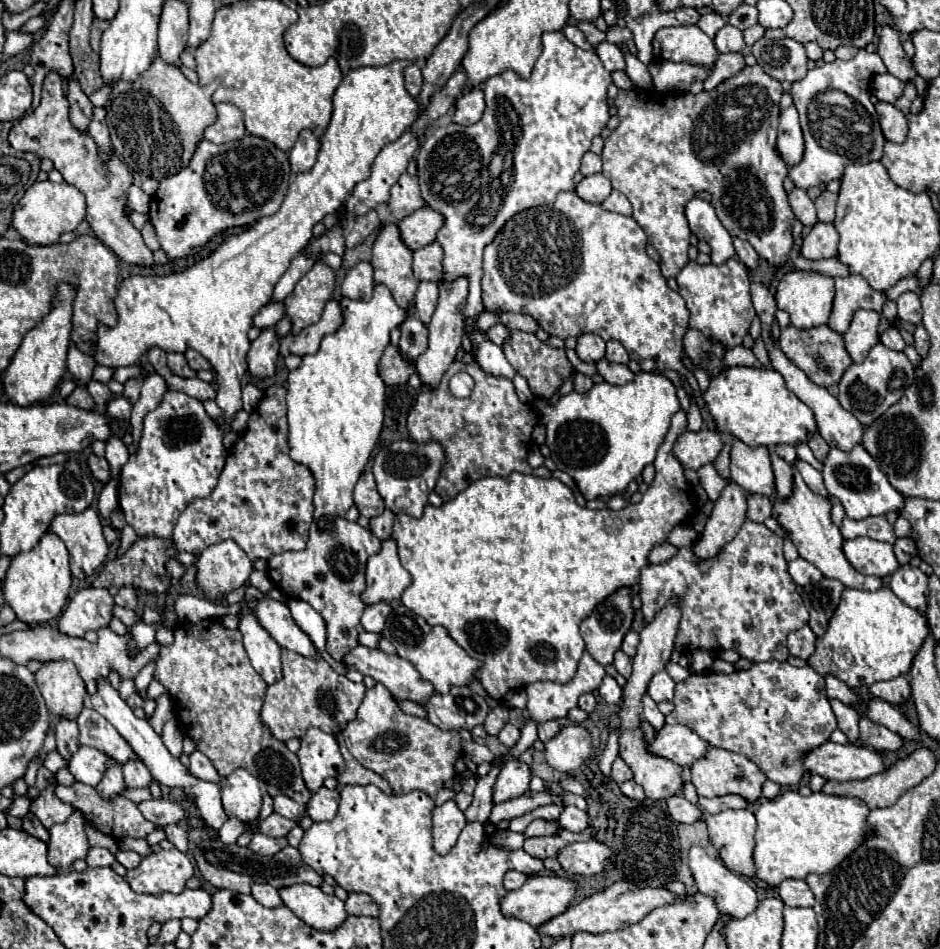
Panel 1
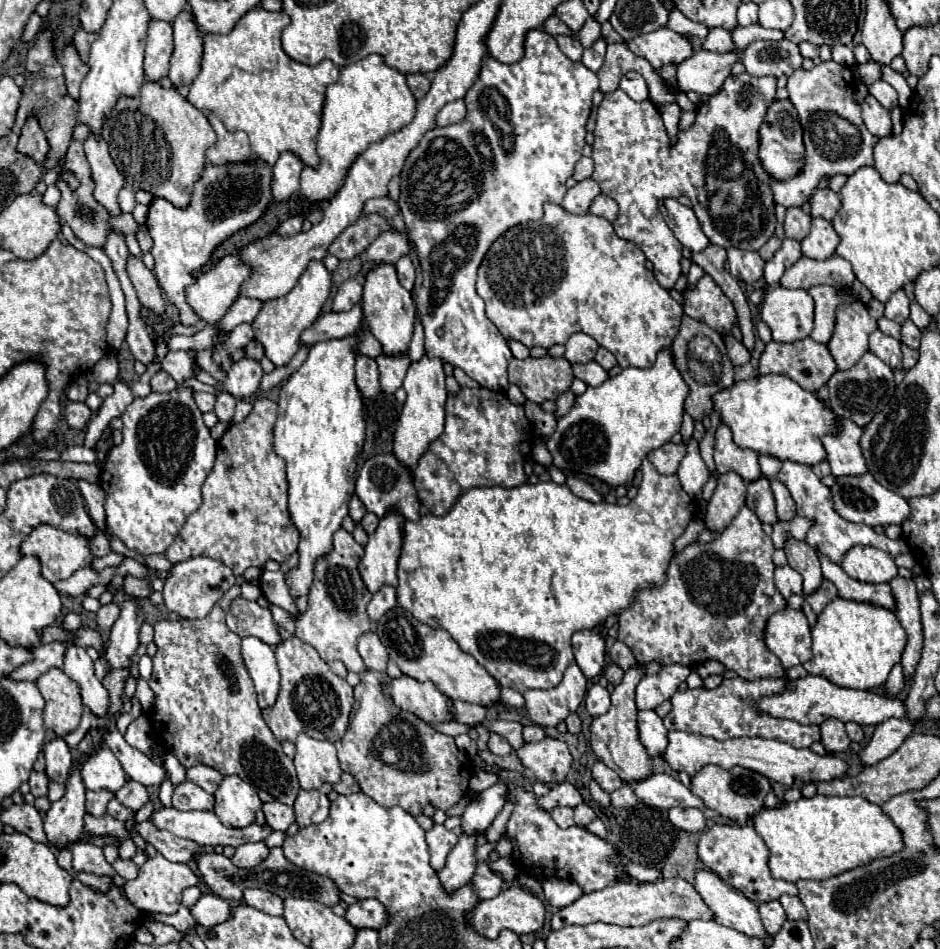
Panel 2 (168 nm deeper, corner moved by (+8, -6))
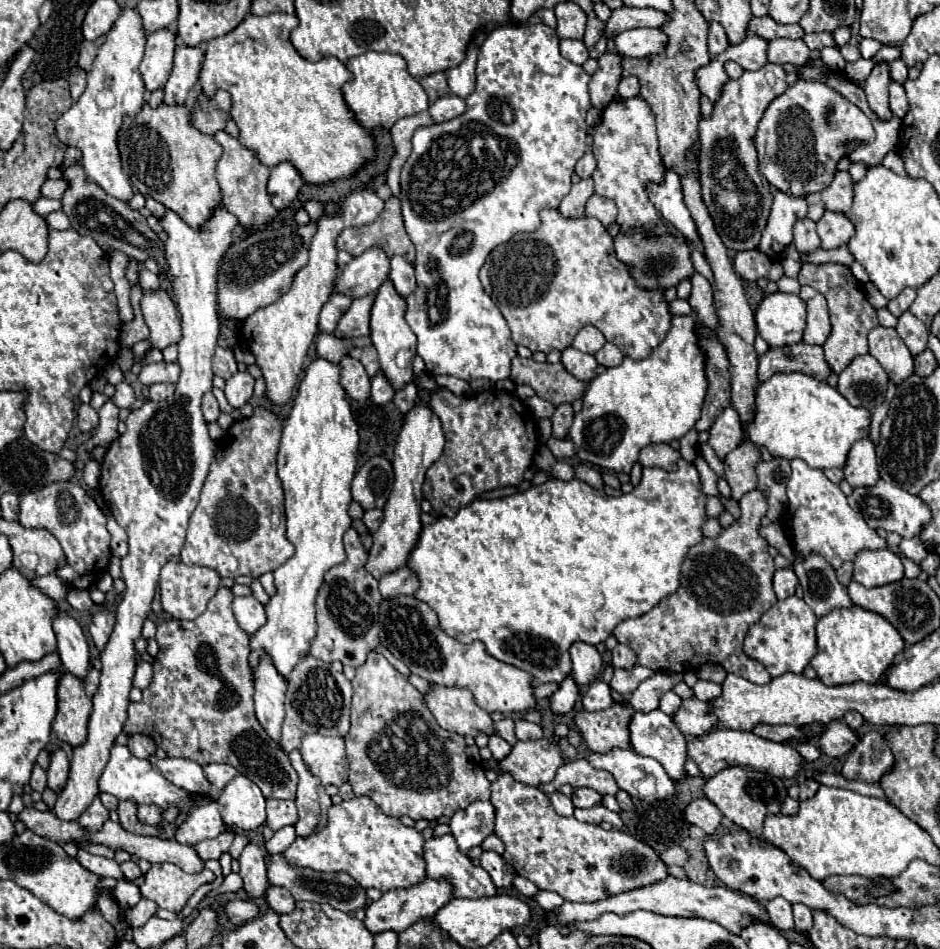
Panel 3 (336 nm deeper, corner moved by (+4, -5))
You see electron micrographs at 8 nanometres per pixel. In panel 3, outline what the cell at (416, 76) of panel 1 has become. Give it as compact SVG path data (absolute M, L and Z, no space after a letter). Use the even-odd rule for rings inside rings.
M445 71L427 75L427 77L423 77L419 83L423 85L423 89L425 89L425 93L427 93L427 97L429 97L431 103L433 103L435 99L439 99L439 97L449 95L449 87L447 87L447 75L445 75Z

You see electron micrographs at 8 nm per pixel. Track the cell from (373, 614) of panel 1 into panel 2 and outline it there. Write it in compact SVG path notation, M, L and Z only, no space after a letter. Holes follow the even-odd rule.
M383 586L377 594L373 594L373 600L367 606L367 614L373 622L379 620L379 616L383 616L383 612L395 608L397 598L395 598L395 588L391 586Z

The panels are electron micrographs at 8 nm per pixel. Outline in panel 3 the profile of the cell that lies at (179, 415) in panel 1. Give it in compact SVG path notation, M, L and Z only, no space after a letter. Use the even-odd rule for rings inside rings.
M221 205L215 209L213 217L205 223L205 231L195 231L191 229L181 217L177 217L173 211L167 211L165 217L161 219L163 229L167 231L169 239L165 241L165 259L167 259L167 267L169 273L175 277L173 281L173 289L177 295L177 307L179 307L179 315L181 315L181 327L183 327L183 337L179 341L179 367L181 367L181 375L179 381L175 383L175 397L173 403L167 403L167 407L141 407L137 411L131 411L127 417L127 431L123 435L119 435L119 439L115 439L107 453L105 459L101 463L101 481L99 481L99 489L101 495L107 503L107 507L111 509L113 517L117 519L117 523L125 529L127 537L129 537L129 553L127 557L121 559L121 571L123 571L123 581L127 585L115 613L117 613L117 621L115 621L115 629L111 633L111 639L105 647L105 651L101 653L101 683L97 693L93 695L93 711L89 717L89 737L81 747L73 749L73 757L71 757L71 773L67 779L65 789L61 791L53 811L57 811L59 819L65 821L75 821L79 819L79 815L91 805L91 801L95 799L95 795L99 793L99 775L103 773L103 767L107 765L109 759L109 751L115 743L115 737L123 731L123 723L127 721L127 705L129 705L129 691L133 687L133 675L135 675L135 639L141 637L141 627L143 621L147 619L147 613L151 611L151 601L155 595L155 587L159 581L159 571L161 567L175 555L181 553L183 543L185 543L185 531L187 531L187 523L191 513L197 507L199 501L199 491L203 487L203 481L207 477L209 465L215 457L215 449L217 445L213 443L213 439L207 433L207 423L201 415L201 397L203 393L211 391L211 379L213 379L213 371L211 371L211 359L217 347L217 339L219 339L219 317L217 317L217 267L221 257L225 255L225 251L231 245L231 233L237 227L237 219Z

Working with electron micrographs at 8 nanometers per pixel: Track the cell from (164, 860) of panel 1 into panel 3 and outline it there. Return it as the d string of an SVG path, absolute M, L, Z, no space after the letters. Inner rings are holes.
M157 863L151 865L151 869L145 873L141 895L171 913L179 913L195 889L213 879L215 875L209 869L189 875L173 863Z

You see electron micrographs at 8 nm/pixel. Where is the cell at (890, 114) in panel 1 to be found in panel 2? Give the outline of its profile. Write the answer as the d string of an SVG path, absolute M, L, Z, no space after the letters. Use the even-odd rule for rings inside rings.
M867 96L861 104L863 108L863 122L867 130L879 138L891 136L891 116L889 110L885 110L873 96Z

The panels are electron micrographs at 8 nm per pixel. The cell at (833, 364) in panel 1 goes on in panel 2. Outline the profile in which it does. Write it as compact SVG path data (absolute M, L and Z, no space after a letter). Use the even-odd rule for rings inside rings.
M811 338L791 342L791 344L781 344L781 342L769 342L765 346L765 352L761 354L759 360L759 374L781 374L791 380L795 380L801 388L807 388L809 392L817 392L821 386L827 384L827 380L835 374L837 366L835 360L825 344L819 344Z

